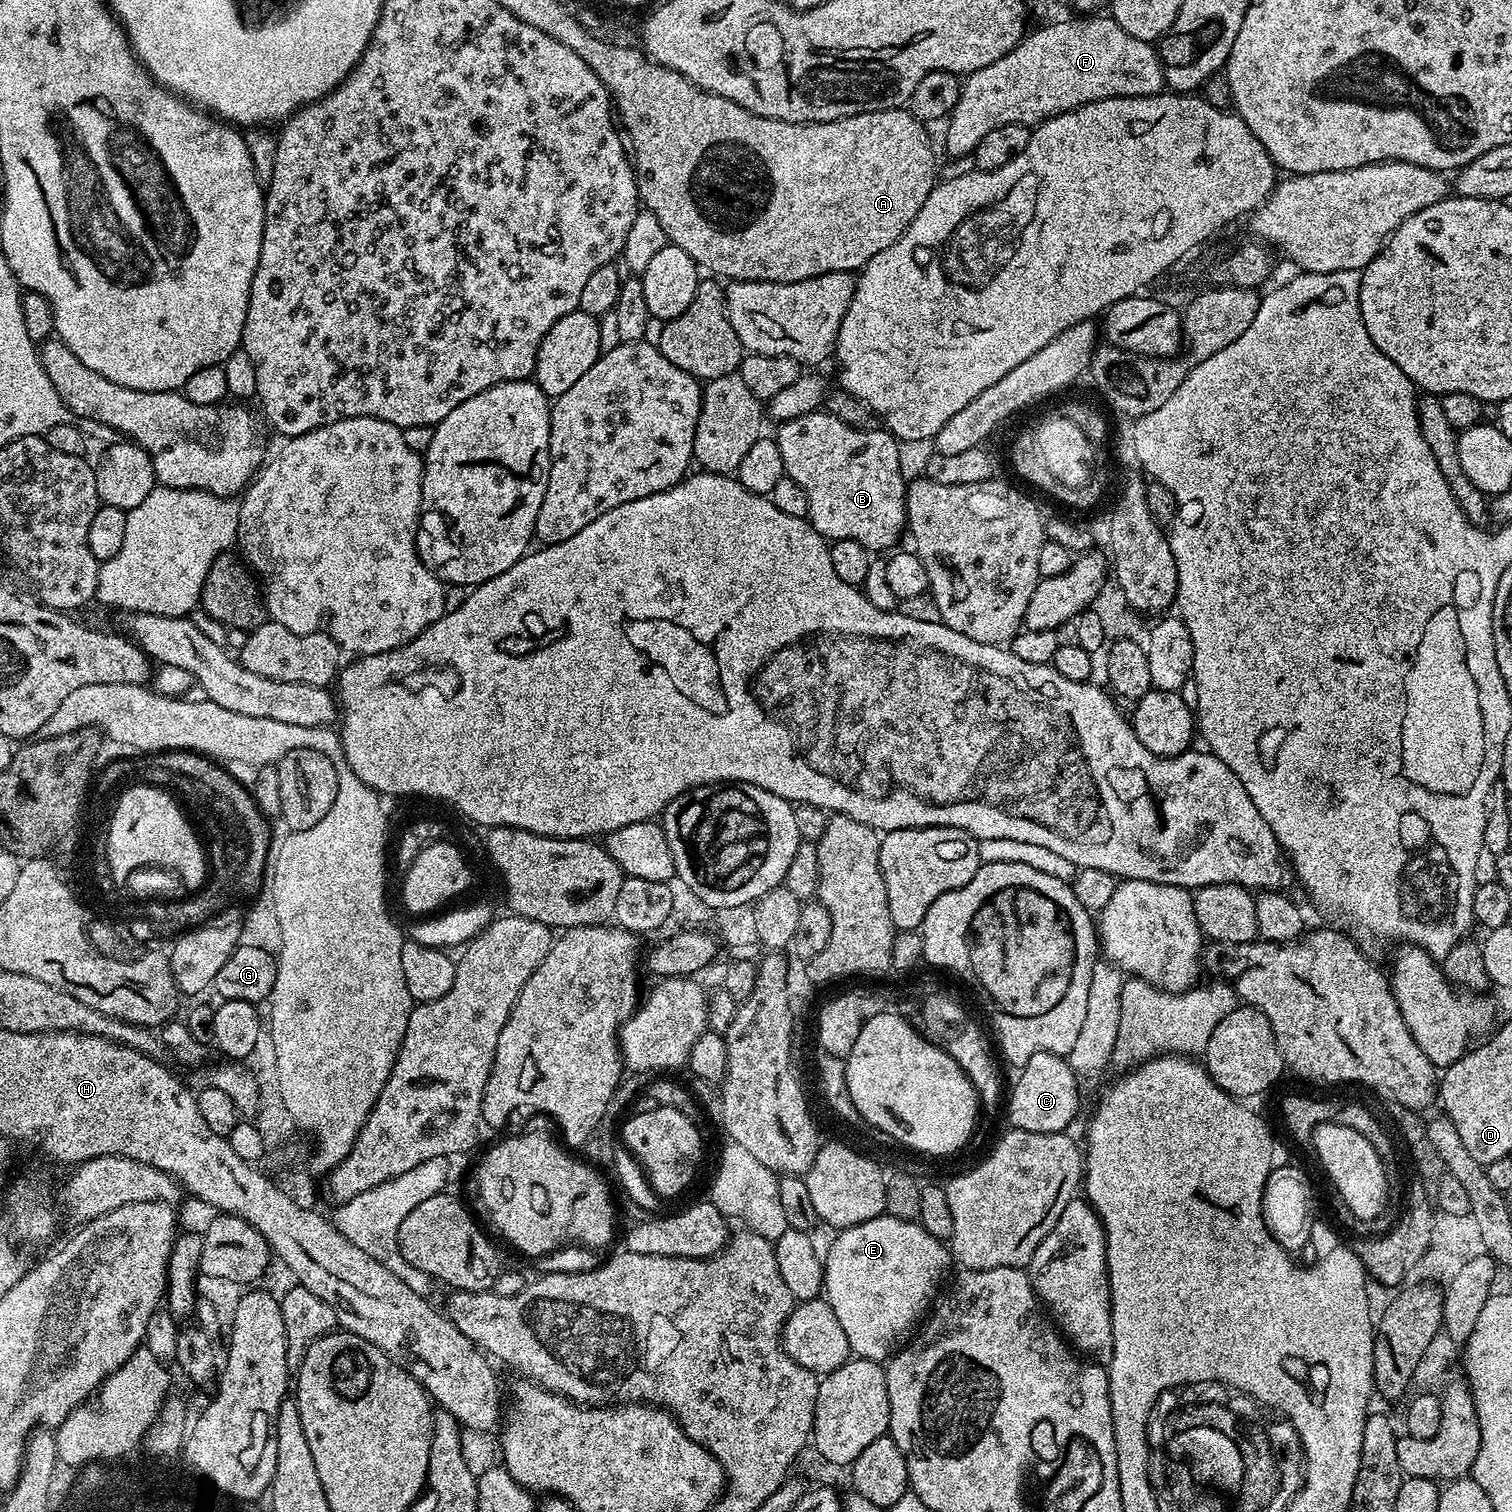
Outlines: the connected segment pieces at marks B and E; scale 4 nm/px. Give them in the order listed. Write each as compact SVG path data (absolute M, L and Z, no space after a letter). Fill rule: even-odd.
M825 410L785 420L779 428L780 433L775 433L774 439L778 450L782 450L784 475L794 478L794 482L798 482L802 490L806 490L806 502L810 502L806 519L812 529L829 542L858 542L872 554L884 554L895 549L899 545L896 543L899 542L900 535L905 535L908 522L904 501L906 479L900 473L901 445L896 437L887 430L856 430Z
M887 1214L870 1218L858 1226L841 1228L835 1236L836 1241L828 1248L828 1256L823 1257L823 1295L834 1310L834 1318L838 1318L838 1326L842 1326L846 1334L849 1353L862 1360L887 1361L890 1352L884 1348L895 1349L911 1330L912 1323L933 1307L941 1291L940 1279L950 1265L949 1249L945 1241L928 1234L916 1220L903 1220Z

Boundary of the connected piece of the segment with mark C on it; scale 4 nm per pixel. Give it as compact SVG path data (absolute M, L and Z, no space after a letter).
M1039 1052L1030 1058L1019 1069L1020 1077L1012 1088L1012 1097L1007 1097L1006 1112L1008 1108L1008 1120L1013 1129L1018 1131L1033 1131L1034 1134L1054 1134L1055 1132L1067 1132L1068 1128L1077 1119L1076 1111L1080 1108L1080 1084L1076 1071L1068 1065L1063 1056L1055 1056L1049 1052Z

